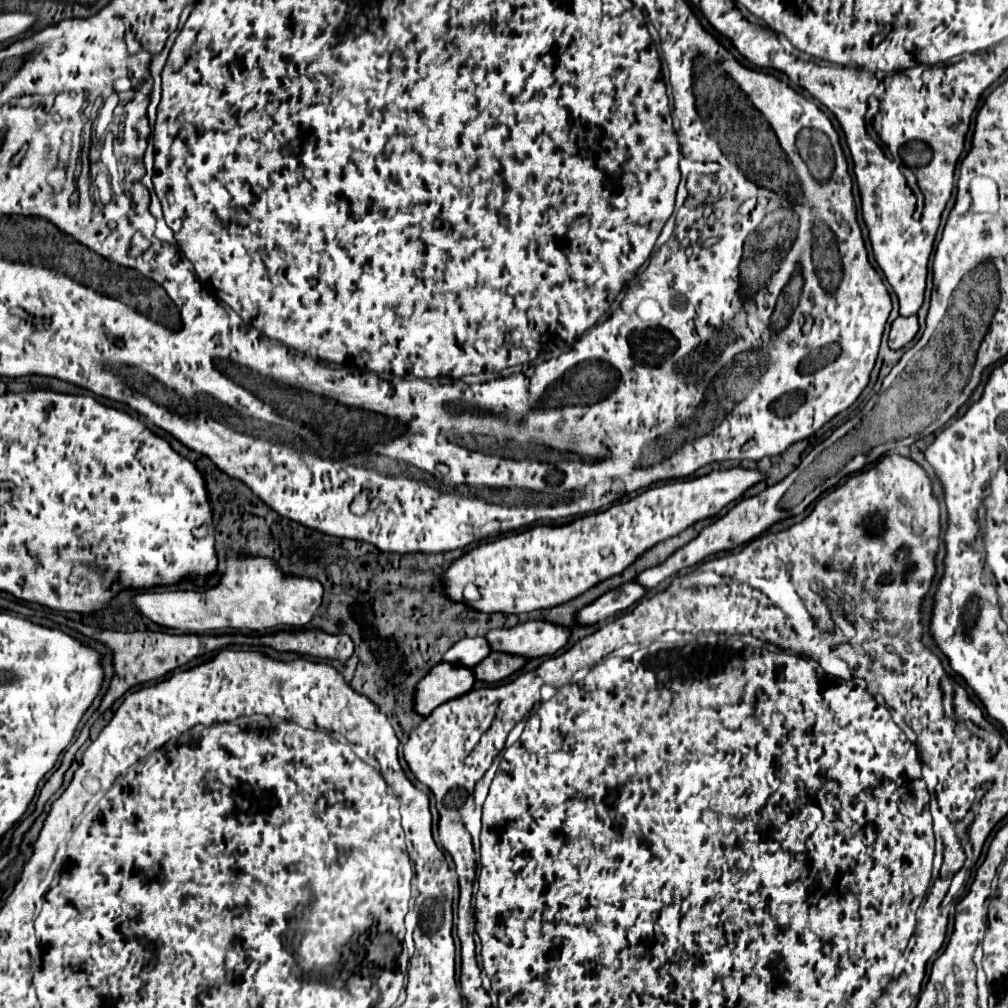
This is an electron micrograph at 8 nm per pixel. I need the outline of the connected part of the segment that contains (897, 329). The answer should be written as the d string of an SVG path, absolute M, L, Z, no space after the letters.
M916 315L898 317L890 329L890 337L888 337L890 349L902 349L904 345L908 345L914 339L916 333L918 333L918 317Z

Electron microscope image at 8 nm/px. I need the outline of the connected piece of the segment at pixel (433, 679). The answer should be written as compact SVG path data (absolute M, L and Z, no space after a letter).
M440 663L420 681L420 689L416 689L416 711L430 715L438 705L446 703L448 699L460 697L468 693L474 685L472 669L452 663Z

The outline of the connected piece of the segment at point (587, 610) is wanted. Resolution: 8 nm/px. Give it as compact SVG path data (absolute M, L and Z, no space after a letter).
M636 579L628 581L608 593L604 593L600 599L596 599L594 603L590 603L588 607L584 607L582 611L578 611L576 619L582 625L592 625L592 623L600 623L620 611L630 609L636 601L640 601L644 595L648 593L648 589L644 585L640 585Z

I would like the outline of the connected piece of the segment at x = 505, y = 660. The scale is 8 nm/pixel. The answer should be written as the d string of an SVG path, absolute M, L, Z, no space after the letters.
M494 651L484 661L480 661L480 665L474 667L474 675L480 681L496 683L496 681L502 681L502 679L510 677L518 669L522 669L526 665L526 661L528 659L520 657L520 655L510 655L510 653Z

